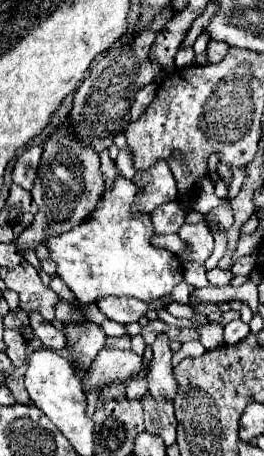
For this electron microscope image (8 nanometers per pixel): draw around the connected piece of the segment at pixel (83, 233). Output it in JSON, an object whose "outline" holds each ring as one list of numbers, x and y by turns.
{"outline":[[117,172,113,186,105,188,97,210,93,210,85,222,73,226,69,232,45,240,51,260,57,264,57,274,79,302,75,310,79,312,81,322,65,322,63,334,67,338,71,356,83,370,91,366,107,340,103,328,87,318,85,306,97,302,103,296,129,296,141,298,143,302,155,302,169,294,183,280,181,258,167,248,157,248,151,244,151,238,155,236,151,216,133,214,133,202,137,200,137,194,139,186]]}

